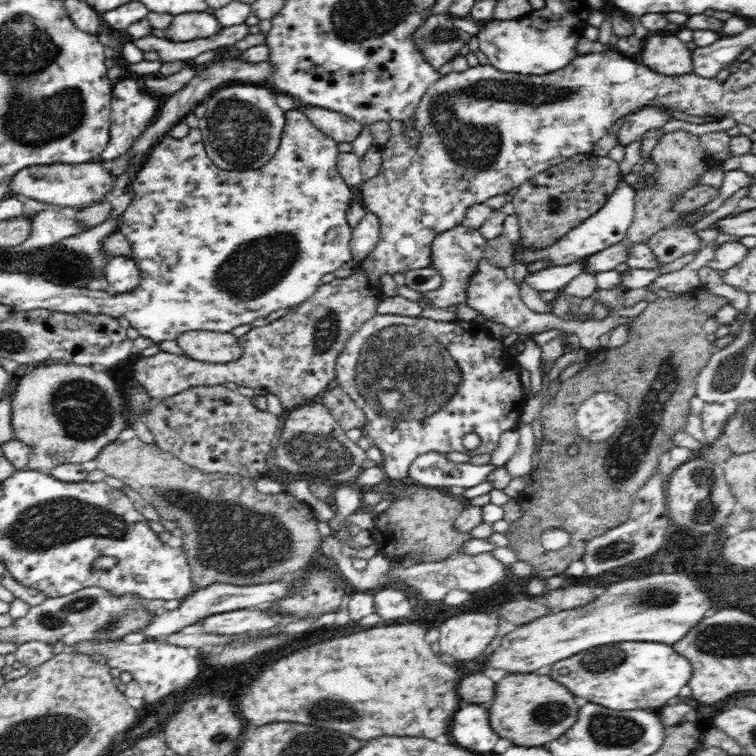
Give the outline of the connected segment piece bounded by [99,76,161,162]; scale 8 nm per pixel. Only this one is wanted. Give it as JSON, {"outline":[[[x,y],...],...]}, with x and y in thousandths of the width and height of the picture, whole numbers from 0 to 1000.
{"outline":[[[159,103],[149,111],[147,147],[146,147],[146,180],[140,196],[134,201],[131,212],[148,213],[164,206],[176,189],[188,181],[194,169],[202,164],[210,151],[213,131],[201,130],[193,119],[188,119],[185,110],[175,103]]]}

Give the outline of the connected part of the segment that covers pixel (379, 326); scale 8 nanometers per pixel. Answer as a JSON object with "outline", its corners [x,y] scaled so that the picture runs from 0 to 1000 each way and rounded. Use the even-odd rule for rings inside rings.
{"outline":[[[496,415],[471,440],[466,440],[466,444],[460,447],[455,463],[452,463],[446,475],[443,499],[451,516],[483,548],[484,558],[480,571],[489,582],[489,586],[504,595],[504,601],[509,606],[505,619],[512,626],[512,631],[538,638],[540,619],[556,601],[563,601],[563,598],[581,598],[582,601],[612,598],[620,601],[622,604],[630,603],[630,601],[648,601],[656,593],[665,571],[684,566],[688,548],[690,548],[698,532],[693,521],[693,509],[687,501],[688,487],[683,474],[676,470],[673,460],[667,458],[664,452],[655,450],[639,427],[630,422],[620,426],[610,423],[577,425],[571,421],[542,421],[528,415]],[[616,574],[630,574],[635,579],[635,589],[630,594],[620,597],[614,593],[611,582],[614,582]]]}

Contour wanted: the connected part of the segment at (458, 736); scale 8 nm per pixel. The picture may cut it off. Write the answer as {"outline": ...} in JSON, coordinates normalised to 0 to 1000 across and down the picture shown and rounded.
{"outline":[[[638,934],[608,937],[598,947],[593,968],[603,987],[619,989],[627,995],[648,995],[660,978],[648,966],[646,952],[643,952],[643,937]]]}

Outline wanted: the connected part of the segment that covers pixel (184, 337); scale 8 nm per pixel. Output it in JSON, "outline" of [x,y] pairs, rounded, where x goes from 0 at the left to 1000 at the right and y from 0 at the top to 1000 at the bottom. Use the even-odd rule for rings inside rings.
{"outline":[[[279,438],[243,439],[233,447],[235,459],[253,476],[278,481],[296,481],[317,474],[320,462],[304,440]]]}

